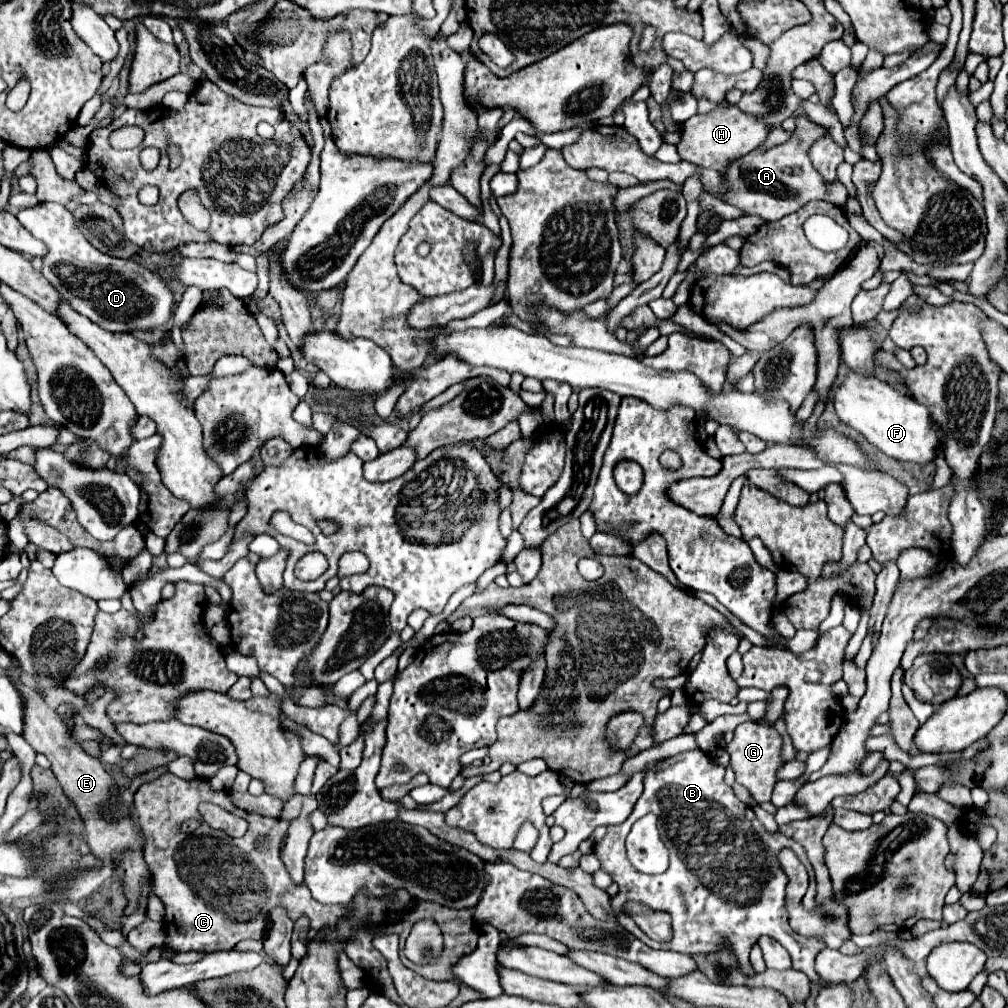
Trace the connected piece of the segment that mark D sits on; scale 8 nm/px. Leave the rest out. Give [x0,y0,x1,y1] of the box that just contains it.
[16,202,172,332]

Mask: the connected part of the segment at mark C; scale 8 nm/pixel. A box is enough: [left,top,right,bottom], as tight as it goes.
[134,772,354,952]

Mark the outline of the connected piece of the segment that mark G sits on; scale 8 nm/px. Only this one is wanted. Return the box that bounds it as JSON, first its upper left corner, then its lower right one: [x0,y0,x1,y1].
[718,722,786,804]

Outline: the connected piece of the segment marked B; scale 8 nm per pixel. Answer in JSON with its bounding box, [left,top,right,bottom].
[594,750,824,984]

